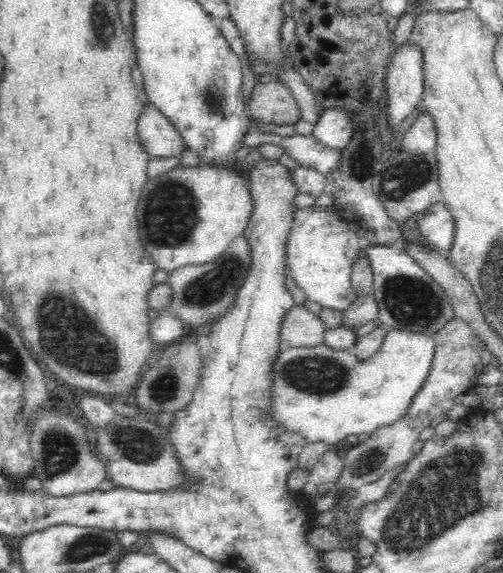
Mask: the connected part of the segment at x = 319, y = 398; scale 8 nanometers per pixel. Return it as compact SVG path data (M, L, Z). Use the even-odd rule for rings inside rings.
M389 330L380 350L360 359L354 368L346 367L346 351L349 350L335 349L326 344L315 347L285 346L274 362L274 421L298 431L304 435L306 442L322 440L329 445L338 443L350 434L362 438L380 428L392 426L411 410L414 398L424 386L435 355L435 344L432 338L417 332Z

